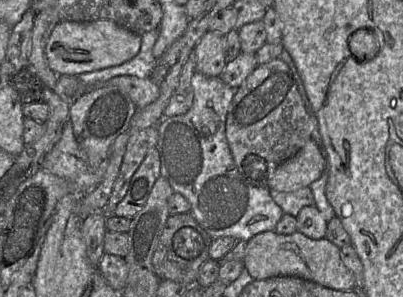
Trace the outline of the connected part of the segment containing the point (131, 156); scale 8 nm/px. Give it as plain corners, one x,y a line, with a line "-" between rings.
158,125
139,130
130,136
118,177
114,183
110,198
104,210
106,217
107,215
113,215
111,212
125,197
132,176
150,149
156,147
157,142

